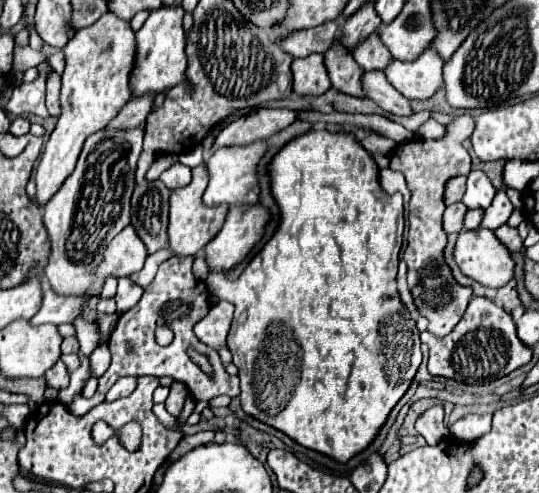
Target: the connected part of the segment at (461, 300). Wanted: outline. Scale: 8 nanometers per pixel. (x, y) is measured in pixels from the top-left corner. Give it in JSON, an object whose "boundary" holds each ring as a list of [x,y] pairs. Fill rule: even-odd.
{"boundary":[[[459,116],[445,126],[445,136],[439,140],[427,138],[413,138],[397,146],[395,154],[391,156],[391,168],[403,172],[409,190],[411,190],[411,208],[409,208],[409,234],[407,234],[407,248],[403,252],[403,260],[407,262],[407,280],[409,290],[415,300],[417,312],[429,320],[429,332],[433,336],[447,336],[471,300],[471,288],[459,286],[453,276],[451,268],[445,262],[445,246],[447,246],[447,232],[443,230],[443,192],[445,184],[453,176],[469,174],[471,170],[471,156],[463,148],[463,140],[471,136],[475,120],[471,116]]]}

